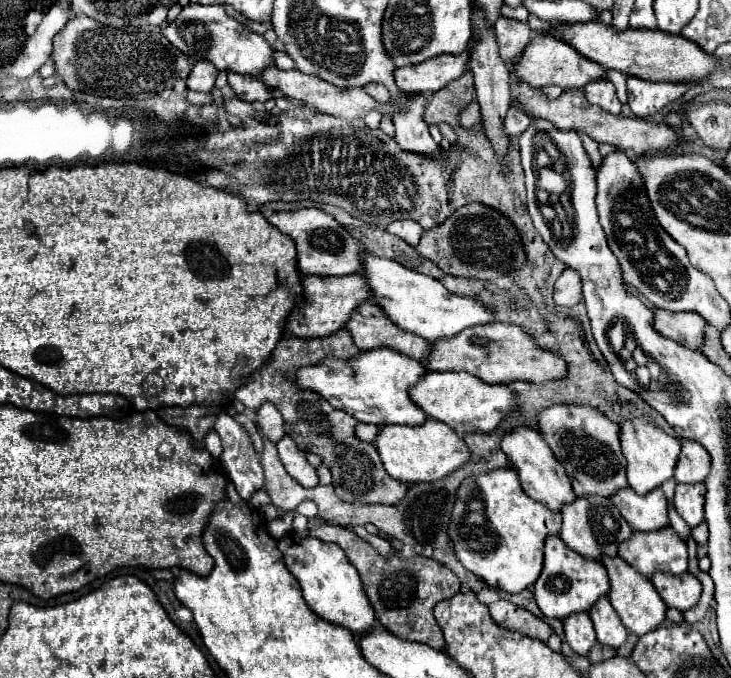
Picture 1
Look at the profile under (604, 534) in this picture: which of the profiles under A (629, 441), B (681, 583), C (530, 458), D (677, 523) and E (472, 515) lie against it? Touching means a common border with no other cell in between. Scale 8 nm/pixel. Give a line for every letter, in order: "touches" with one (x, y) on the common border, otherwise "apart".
A: apart
B: apart
C: touches (567, 502)
D: apart
E: touches (560, 523)

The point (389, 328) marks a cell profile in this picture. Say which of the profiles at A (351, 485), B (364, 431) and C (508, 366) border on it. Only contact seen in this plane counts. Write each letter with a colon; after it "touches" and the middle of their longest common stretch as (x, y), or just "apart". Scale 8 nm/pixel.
A: touches (352, 338)
B: apart
C: touches (428, 355)

